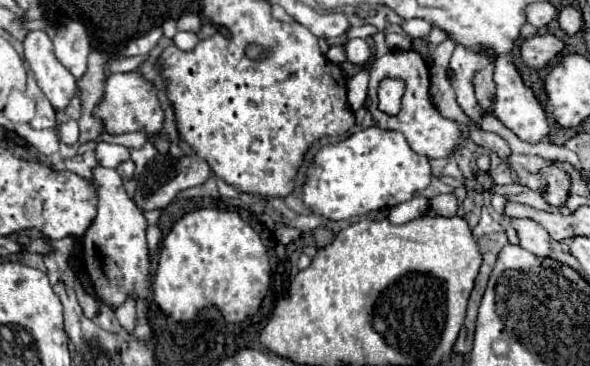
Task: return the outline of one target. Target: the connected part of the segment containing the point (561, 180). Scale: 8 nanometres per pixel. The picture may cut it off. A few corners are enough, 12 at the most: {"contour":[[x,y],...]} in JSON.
{"contour":[[555,161],[539,175],[545,181],[545,201],[567,205],[571,177]]}

